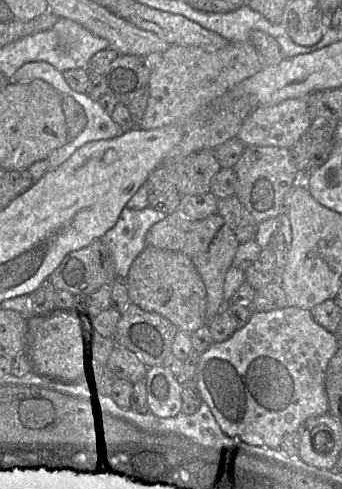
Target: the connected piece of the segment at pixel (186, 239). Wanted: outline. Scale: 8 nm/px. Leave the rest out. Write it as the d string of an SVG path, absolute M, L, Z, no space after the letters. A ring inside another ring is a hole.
M178 211L168 214L163 220L154 224L146 234L147 246L177 251L185 254L197 269L206 289L206 326L207 321L212 319L217 313L225 309L224 280L228 269L233 266L233 259L240 242L236 239L232 230L225 220L217 213L204 219L193 220Z

